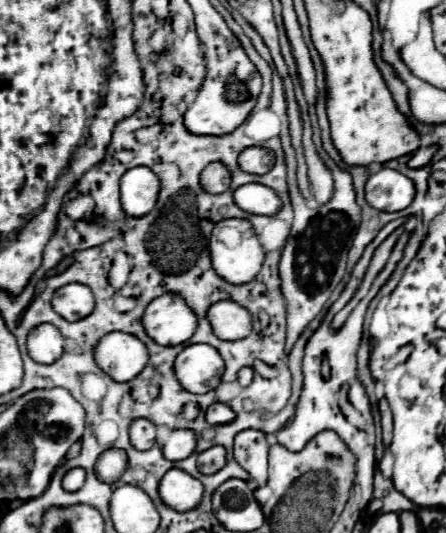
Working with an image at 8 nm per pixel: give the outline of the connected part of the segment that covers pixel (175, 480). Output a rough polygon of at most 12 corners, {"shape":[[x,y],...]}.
{"shape":[[171,468],[159,482],[169,508],[187,512],[201,502],[203,484]]}

